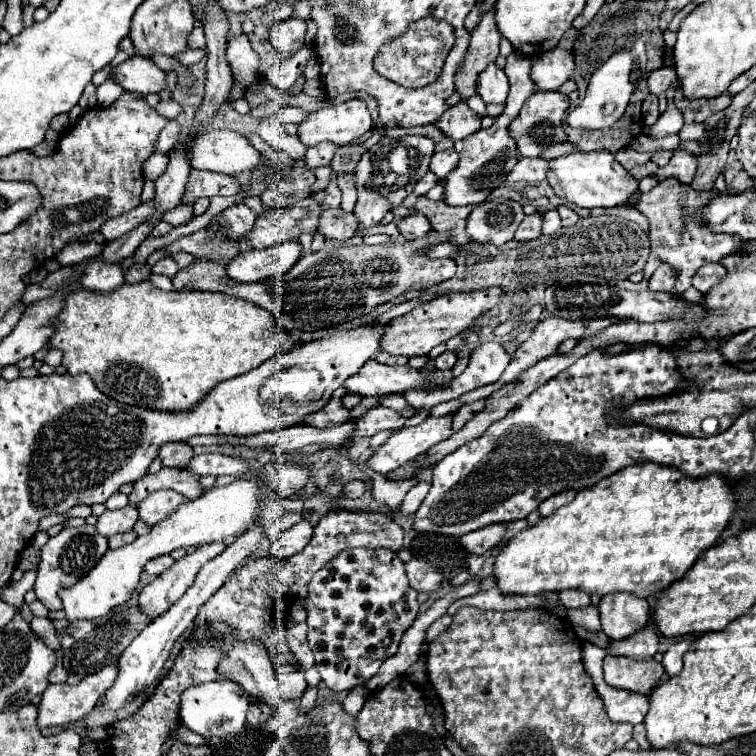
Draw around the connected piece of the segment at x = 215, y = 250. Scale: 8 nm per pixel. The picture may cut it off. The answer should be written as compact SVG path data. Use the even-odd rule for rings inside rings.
M198 230L194 234L180 236L176 242L164 246L162 250L166 250L168 256L172 256L176 252L188 252L188 254L192 254L196 258L206 258L206 260L226 264L240 252L240 244L230 242L230 240L222 240L214 232Z

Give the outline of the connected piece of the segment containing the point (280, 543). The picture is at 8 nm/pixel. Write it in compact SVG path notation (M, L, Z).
M300 520L298 524L280 534L280 538L270 548L270 554L280 560L286 560L296 552L300 552L308 544L310 536L312 536L312 524L308 520Z

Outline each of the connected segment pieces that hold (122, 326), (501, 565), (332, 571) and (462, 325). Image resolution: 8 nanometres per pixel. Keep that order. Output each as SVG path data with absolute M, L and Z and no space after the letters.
M144 280L140 284L122 284L116 292L110 292L110 294L96 294L96 292L88 292L82 288L68 294L64 300L64 308L56 316L56 332L50 338L50 346L60 348L64 352L62 366L66 366L70 374L90 374L90 378L96 382L96 386L102 392L106 392L106 396L110 396L110 398L116 398L124 404L140 406L140 408L158 408L160 412L186 412L186 408L194 408L194 404L198 404L198 400L202 400L202 396L206 396L206 392L210 392L210 388L214 388L214 384L218 384L222 380L230 380L240 374L246 374L248 370L260 366L264 360L292 350L294 340L292 340L290 332L278 328L278 324L270 312L266 312L264 308L260 308L252 302L246 302L240 298L230 298L226 294L214 294L214 292L186 292L186 290L184 292L164 292L164 290L154 288L148 280Z
M654 462L626 466L614 476L578 492L568 506L558 508L536 526L508 540L494 562L492 574L496 588L504 596L544 596L564 590L580 590L590 596L596 594L598 598L614 592L628 592L642 598L656 596L680 580L698 556L716 544L734 512L734 500L736 496L720 474L694 480Z
M386 548L344 550L326 568L316 572L312 582L308 584L308 604L306 604L308 642L316 658L320 678L330 690L340 692L364 684L378 672L378 668L384 664L386 658L396 654L402 634L418 616L416 594L418 592L412 590L408 584L404 562Z
M488 288L488 290L468 292L468 294L446 294L434 298L432 302L422 304L400 318L394 318L392 326L386 328L386 334L382 338L382 348L390 354L402 354L408 358L424 356L440 342L448 342L450 338L464 334L470 328L470 322L476 322L482 314L494 308L502 296L504 296L502 288Z

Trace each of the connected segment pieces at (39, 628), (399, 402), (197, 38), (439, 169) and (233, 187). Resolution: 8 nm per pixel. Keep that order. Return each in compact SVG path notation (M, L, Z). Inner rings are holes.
M34 616L34 618L30 620L30 628L32 628L36 634L48 638L48 644L50 644L52 648L56 648L56 646L60 648L60 642L58 642L58 636L56 636L56 630L54 630L54 626L50 624L48 618L38 618L38 616Z
M388 394L382 396L381 405L400 411L406 410L406 406L409 406L402 394Z
M196 26L190 36L188 36L188 44L190 48L206 48L206 40L204 40L204 32L200 26Z
M448 148L448 150L434 152L430 160L430 170L442 180L452 168L456 168L456 164L458 164L458 152L454 148Z
M192 170L182 202L196 202L202 196L232 196L240 190L240 182L232 176L222 176L220 172Z

